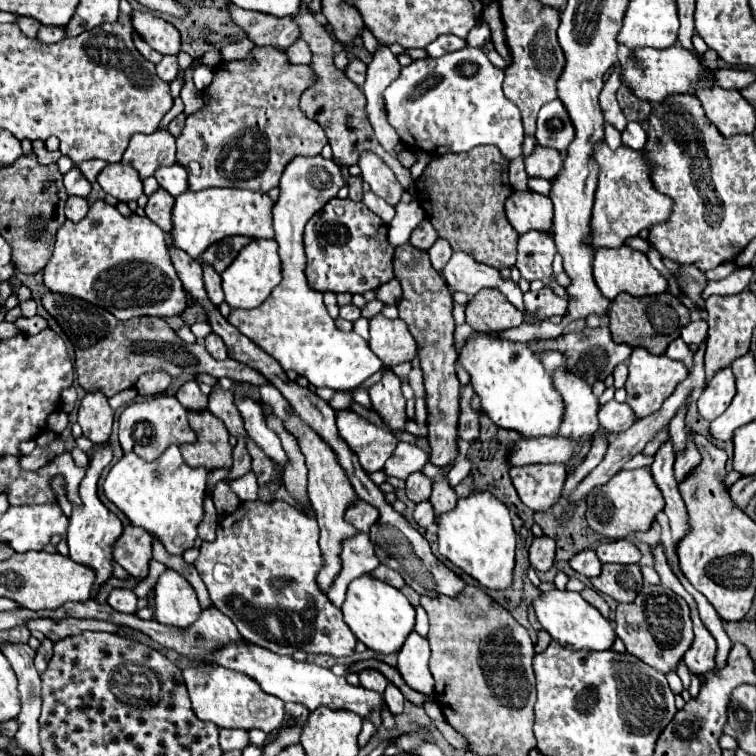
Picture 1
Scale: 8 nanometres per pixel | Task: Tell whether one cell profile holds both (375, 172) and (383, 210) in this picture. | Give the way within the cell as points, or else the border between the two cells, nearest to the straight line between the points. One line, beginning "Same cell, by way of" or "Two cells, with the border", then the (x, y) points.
Two cells, with the border (371, 190), (372, 193), (375, 193), (378, 197), (385, 199), (391, 206), (395, 206)

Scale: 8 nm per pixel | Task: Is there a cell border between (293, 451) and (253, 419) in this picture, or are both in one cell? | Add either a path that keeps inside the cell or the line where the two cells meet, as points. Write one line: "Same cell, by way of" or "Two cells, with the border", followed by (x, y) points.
Two cells, with the border (264, 411), (263, 414), (265, 420), (267, 421), (268, 427), (281, 439), (284, 451), (286, 452), (286, 455), (288, 455), (289, 463), (281, 470)

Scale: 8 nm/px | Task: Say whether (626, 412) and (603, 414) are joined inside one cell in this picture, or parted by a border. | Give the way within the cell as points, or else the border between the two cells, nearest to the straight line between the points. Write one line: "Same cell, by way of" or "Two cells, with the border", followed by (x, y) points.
Same cell, by way of (608, 418)

